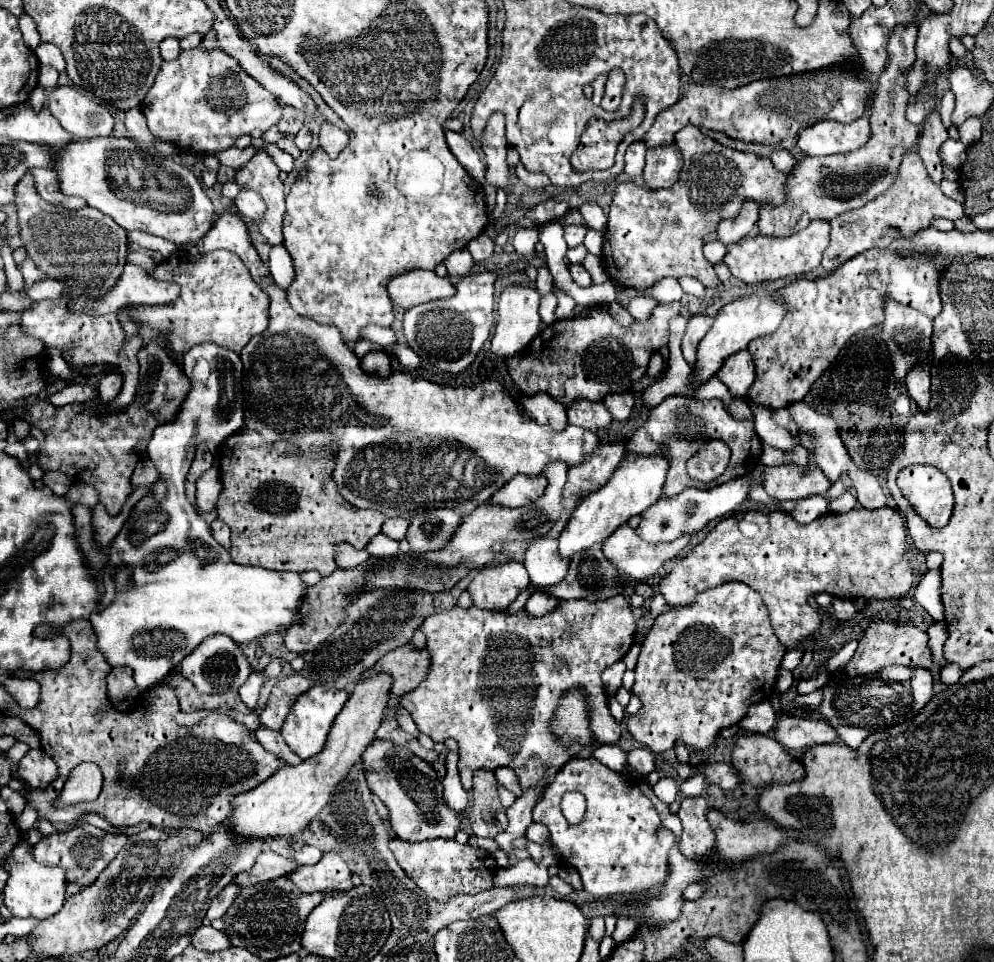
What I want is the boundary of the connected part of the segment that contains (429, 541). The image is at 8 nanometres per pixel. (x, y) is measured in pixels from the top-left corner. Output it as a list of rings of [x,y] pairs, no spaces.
[[[438,508],[438,510],[428,510],[424,514],[418,514],[410,520],[408,532],[406,532],[406,540],[410,542],[410,550],[416,554],[424,554],[424,552],[434,552],[434,550],[442,550],[442,546],[446,546],[446,542],[450,542],[450,538],[454,536],[454,530],[460,526],[460,514],[452,508]]]

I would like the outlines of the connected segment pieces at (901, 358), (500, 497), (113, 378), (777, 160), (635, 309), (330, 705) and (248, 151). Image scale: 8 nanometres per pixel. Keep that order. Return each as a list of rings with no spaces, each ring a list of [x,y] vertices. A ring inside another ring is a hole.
[[[898,302],[884,304],[884,322],[882,322],[882,338],[886,342],[890,360],[892,360],[892,374],[898,384],[904,384],[908,372],[924,362],[930,354],[930,336],[932,336],[932,322],[920,312],[912,312],[908,306],[900,306]]]
[[[516,476],[514,480],[506,482],[490,500],[490,506],[506,506],[506,508],[520,508],[528,506],[542,496],[546,488],[546,478],[530,478],[530,476]]]
[[[108,374],[108,376],[104,376],[104,378],[100,380],[98,392],[100,392],[102,400],[112,400],[112,398],[116,398],[116,394],[120,392],[120,386],[118,386],[118,382],[120,382],[118,374]]]
[[[772,152],[770,160],[776,166],[776,170],[780,170],[780,172],[790,172],[794,166],[794,158],[790,152]]]
[[[620,296],[618,304],[620,304],[624,310],[628,310],[634,318],[648,318],[650,312],[652,312],[652,306],[656,306],[658,302],[654,302],[654,300],[650,300],[650,298],[642,298],[642,296],[632,298],[630,302],[626,302],[626,296]]]
[[[314,686],[310,688],[306,694],[298,696],[294,700],[294,706],[282,726],[282,736],[286,740],[286,744],[302,758],[302,760],[308,760],[312,758],[314,754],[322,752],[324,744],[326,744],[326,738],[328,738],[328,732],[332,728],[332,722],[334,718],[338,716],[338,712],[342,710],[344,702],[348,700],[348,690],[336,690],[336,688],[324,688],[324,686]]]
[[[249,146],[245,149],[230,148],[226,152],[218,152],[215,154],[216,158],[220,160],[222,166],[230,166],[234,170],[242,168],[253,156],[256,154],[253,146]]]

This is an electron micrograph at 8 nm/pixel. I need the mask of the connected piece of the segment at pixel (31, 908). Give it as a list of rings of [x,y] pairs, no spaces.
[[[22,838],[16,848],[8,856],[8,880],[4,886],[4,904],[10,908],[10,912],[18,918],[34,916],[38,920],[44,920],[52,914],[56,914],[66,898],[66,872],[60,866],[42,866],[38,864],[30,850],[28,842]]]

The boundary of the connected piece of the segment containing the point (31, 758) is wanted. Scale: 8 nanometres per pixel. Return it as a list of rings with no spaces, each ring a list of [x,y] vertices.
[[[28,750],[18,764],[18,778],[28,788],[46,788],[56,780],[56,764],[42,750]]]

